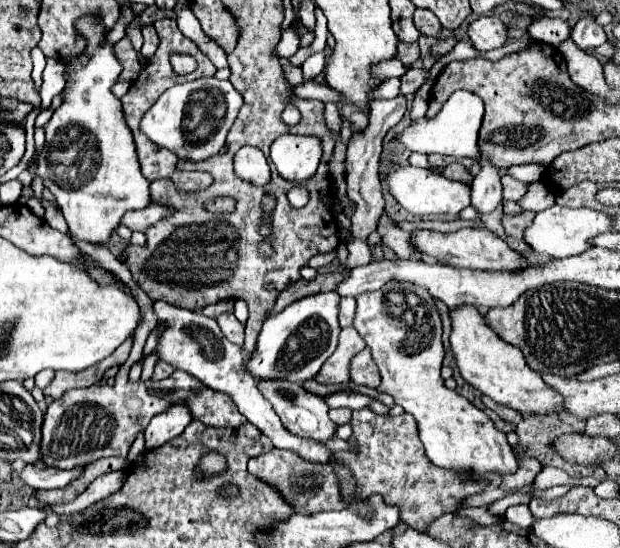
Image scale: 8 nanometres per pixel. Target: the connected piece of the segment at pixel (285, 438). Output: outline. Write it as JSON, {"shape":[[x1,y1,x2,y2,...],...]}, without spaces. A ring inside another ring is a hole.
{"shape":[[153,301,153,311,157,317,157,325,159,325,159,339,157,339,155,353,159,355,161,361,173,365,175,369,187,371,189,375,197,377,203,385,229,395,233,399,235,407,239,409,239,413,245,415,247,421,253,423,261,433,265,433,275,447,291,449,291,451,299,453,301,457,305,457,307,461,313,461,313,463,331,461,329,449,321,447,319,443,315,443,311,439,291,435,281,425,279,415,273,411,271,403,259,393,255,379,245,369,245,359,243,359,241,347,223,335,221,327,215,319,205,317,201,313,195,313,195,311,189,311,189,309,173,307,165,301]]}

